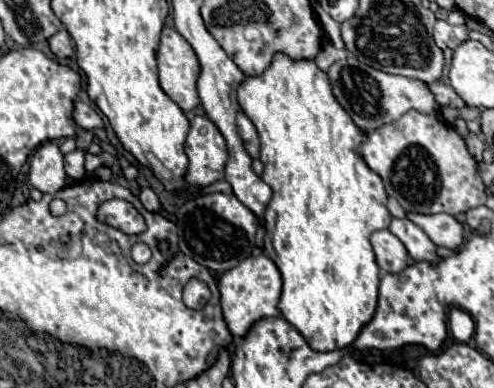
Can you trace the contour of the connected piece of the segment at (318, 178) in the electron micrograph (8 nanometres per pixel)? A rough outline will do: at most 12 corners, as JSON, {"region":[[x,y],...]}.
{"region":[[311,60],[237,100],[257,128],[279,312],[311,350],[377,308],[391,222],[365,132]]}

